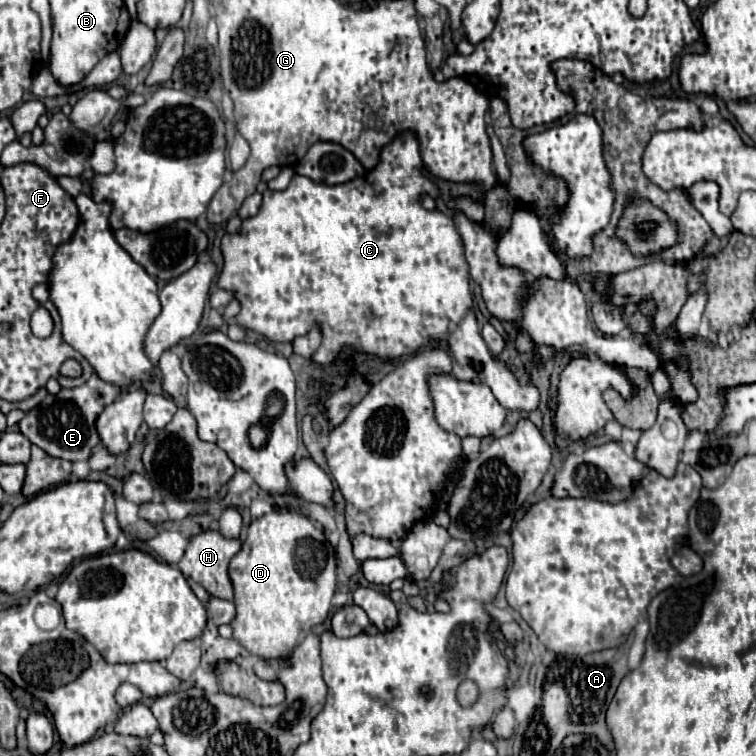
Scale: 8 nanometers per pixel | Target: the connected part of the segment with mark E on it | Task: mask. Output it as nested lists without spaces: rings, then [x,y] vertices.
[[[97,375],[75,389],[61,389],[55,397],[47,395],[47,399],[33,411],[29,411],[19,421],[19,431],[35,445],[45,449],[51,457],[61,457],[67,461],[85,461],[91,455],[91,449],[99,445],[99,435],[95,431],[95,419],[101,415],[105,405],[119,399],[121,389],[101,381]]]

